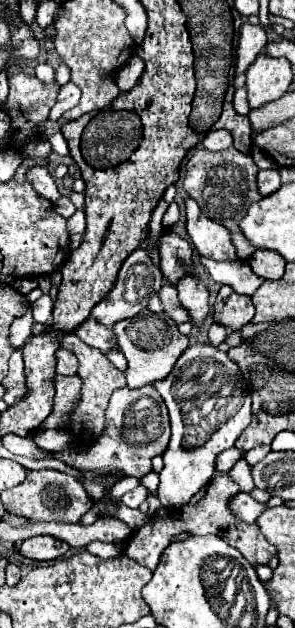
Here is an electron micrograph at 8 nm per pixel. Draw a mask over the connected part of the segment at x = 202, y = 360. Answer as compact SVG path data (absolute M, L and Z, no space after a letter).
M212 344L186 348L172 372L164 380L156 380L154 388L164 398L172 424L172 438L162 454L164 470L160 472L158 498L166 510L176 510L208 484L216 472L216 456L232 448L242 430L250 424L252 398L238 364Z

